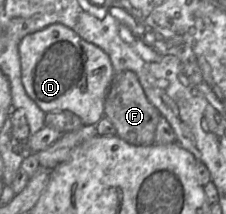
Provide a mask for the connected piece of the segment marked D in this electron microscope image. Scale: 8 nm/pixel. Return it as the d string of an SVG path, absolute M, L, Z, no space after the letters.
M60 23L49 25L40 31L26 35L21 40L18 50L21 63L22 84L28 96L38 105L38 107L42 111L44 111L45 113L49 113L52 111L53 112L70 111L77 115L82 120L84 125L96 125L102 119L102 117L104 117L105 99L111 86L113 77L115 75L115 71L112 66L110 57L105 51L103 51L98 46L85 41L75 31Z

